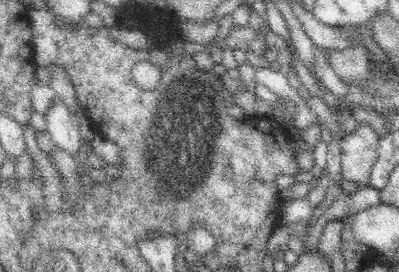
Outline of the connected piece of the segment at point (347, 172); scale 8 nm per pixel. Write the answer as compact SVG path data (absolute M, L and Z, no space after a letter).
M356 125L353 132L339 140L342 180L361 189L371 186L380 138L369 126Z

